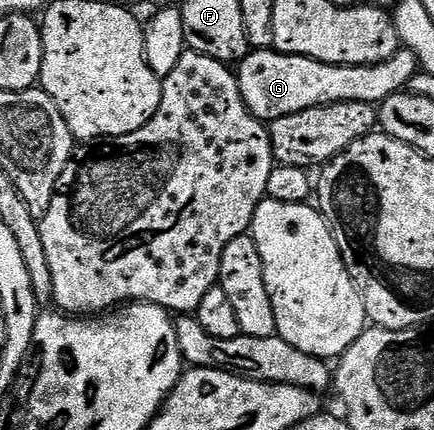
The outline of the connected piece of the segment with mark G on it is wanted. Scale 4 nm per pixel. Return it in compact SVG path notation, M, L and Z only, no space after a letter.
M275 49L253 50L238 64L240 92L250 109L250 113L261 121L271 121L278 117L286 117L290 113L304 113L306 109L314 109L331 103L370 103L379 105L392 95L399 95L407 88L409 81L418 73L418 64L414 53L407 49L396 51L385 63L366 65L330 65L322 61L314 61L305 55L284 55Z

